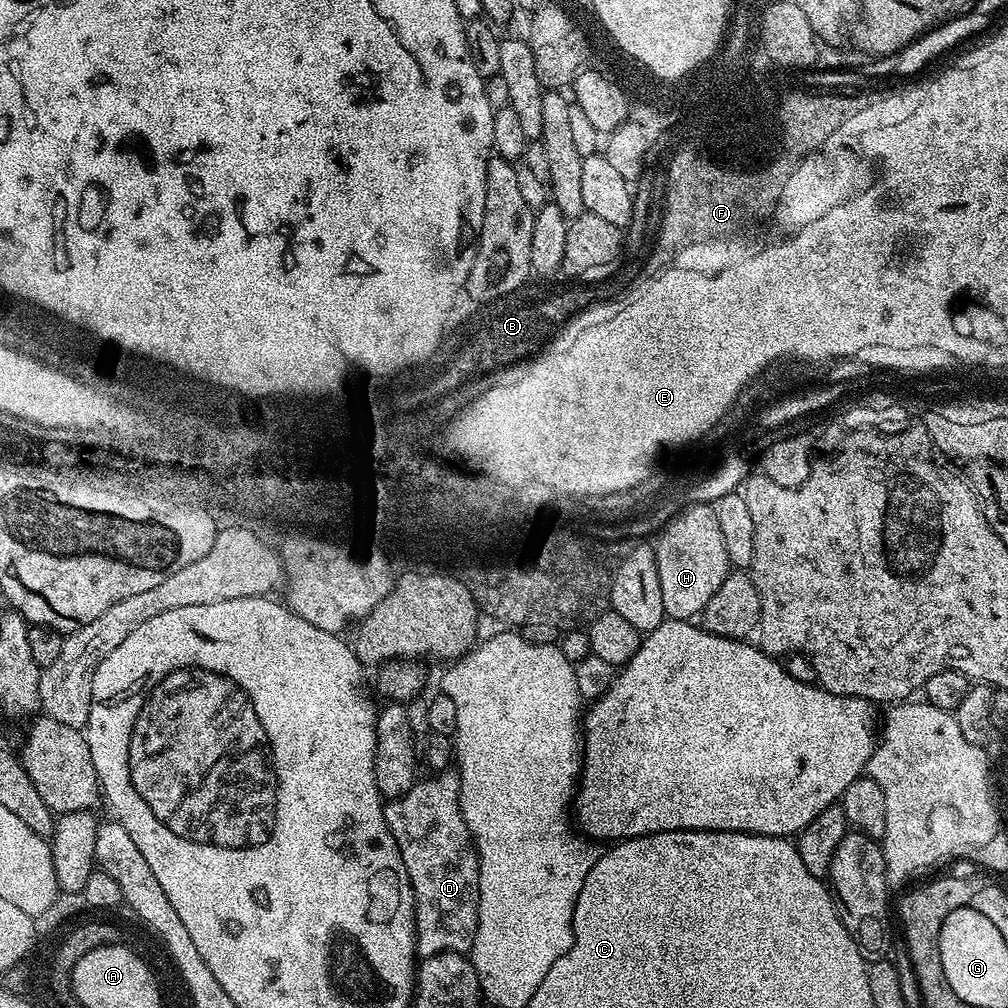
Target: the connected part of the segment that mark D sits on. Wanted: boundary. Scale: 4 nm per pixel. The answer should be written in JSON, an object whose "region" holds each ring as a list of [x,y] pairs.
{"region":[[[444,770],[433,776],[436,776],[433,780],[421,779],[407,793],[389,799],[384,805],[388,829],[402,854],[406,874],[412,883],[416,903],[416,952],[421,957],[443,952],[467,953],[474,942],[480,909],[480,857],[476,854],[476,845],[462,818],[460,777],[452,770]]]}

